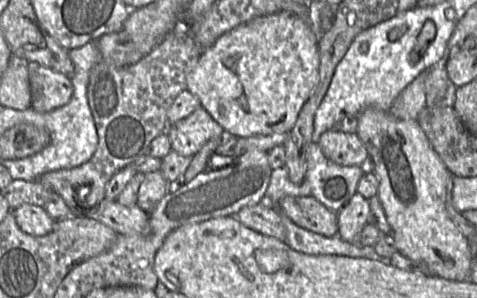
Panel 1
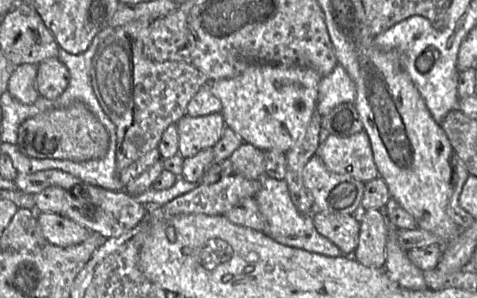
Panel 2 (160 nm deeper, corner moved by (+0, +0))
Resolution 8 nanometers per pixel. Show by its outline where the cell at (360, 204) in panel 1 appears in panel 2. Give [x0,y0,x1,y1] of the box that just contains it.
[352,210,388,268]

